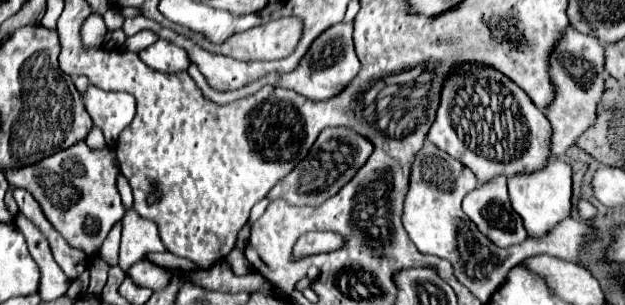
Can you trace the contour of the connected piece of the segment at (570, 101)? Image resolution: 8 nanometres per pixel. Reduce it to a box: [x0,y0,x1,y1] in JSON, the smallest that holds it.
[547,27,605,157]

